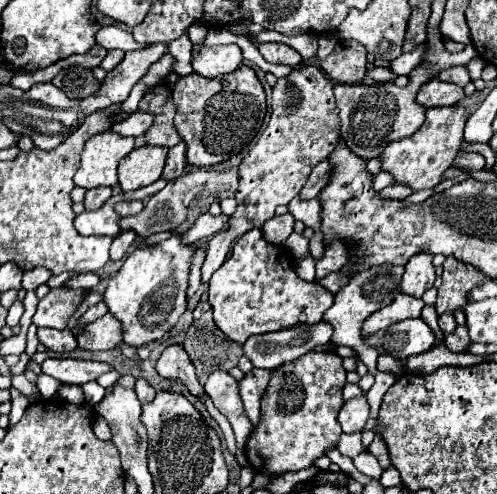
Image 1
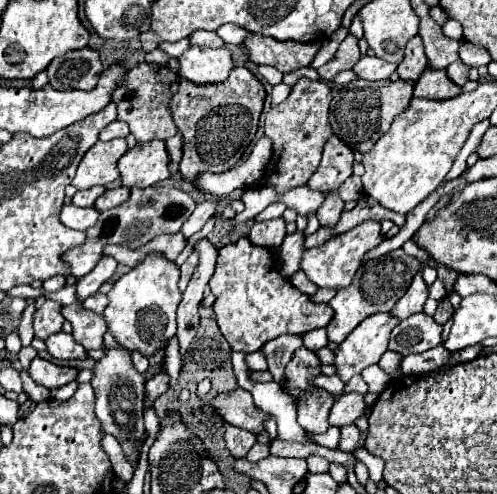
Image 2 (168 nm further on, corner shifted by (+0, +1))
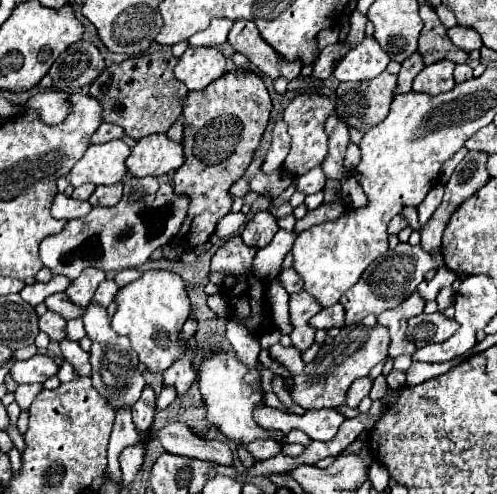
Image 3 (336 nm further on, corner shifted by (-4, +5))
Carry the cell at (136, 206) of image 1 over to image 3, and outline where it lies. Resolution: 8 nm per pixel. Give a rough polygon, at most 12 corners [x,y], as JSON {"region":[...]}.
{"region":[[122,182],[98,186],[88,202],[116,206],[122,198]]}

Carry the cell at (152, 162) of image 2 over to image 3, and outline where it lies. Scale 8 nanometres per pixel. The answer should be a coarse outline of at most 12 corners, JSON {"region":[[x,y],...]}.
{"region":[[166,134],[140,138],[132,176],[164,176],[182,166],[182,144]]}

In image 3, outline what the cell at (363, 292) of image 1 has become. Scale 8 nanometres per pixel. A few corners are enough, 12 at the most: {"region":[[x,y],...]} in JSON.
{"region":[[400,242],[340,298],[346,326],[402,304],[436,264]]}

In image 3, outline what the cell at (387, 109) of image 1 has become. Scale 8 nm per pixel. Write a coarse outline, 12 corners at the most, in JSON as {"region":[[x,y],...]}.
{"region":[[396,76],[340,82],[334,112],[366,134],[388,116]]}

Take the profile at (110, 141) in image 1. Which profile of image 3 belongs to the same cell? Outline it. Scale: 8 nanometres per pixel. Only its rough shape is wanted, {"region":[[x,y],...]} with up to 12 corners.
{"region":[[124,140],[94,144],[70,170],[72,186],[116,184],[130,148]]}

